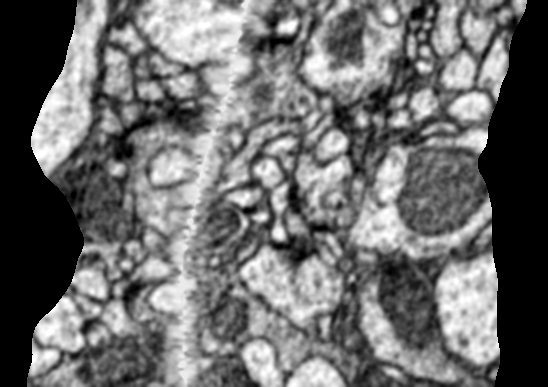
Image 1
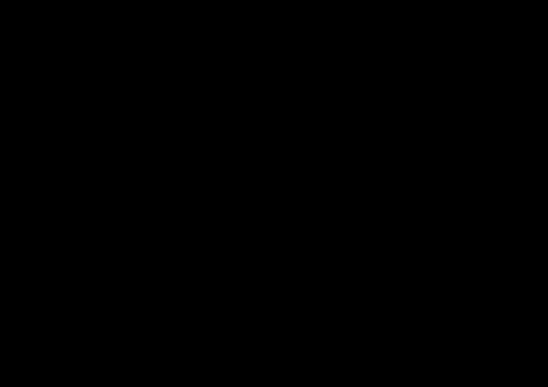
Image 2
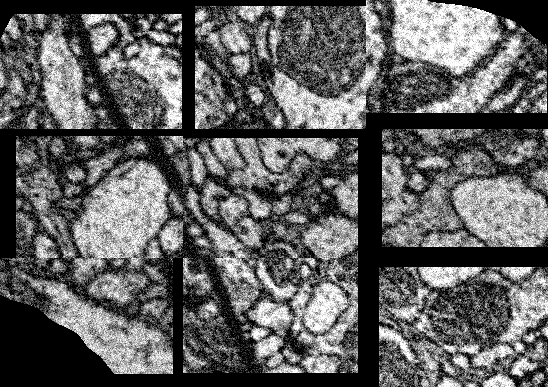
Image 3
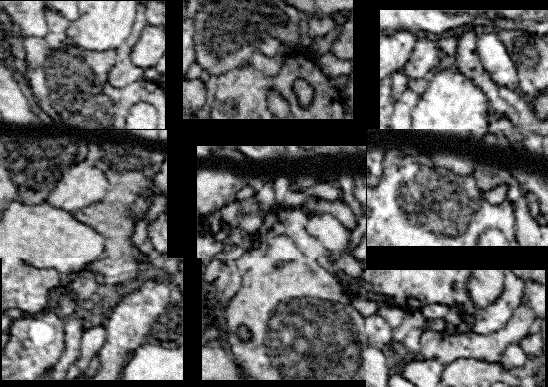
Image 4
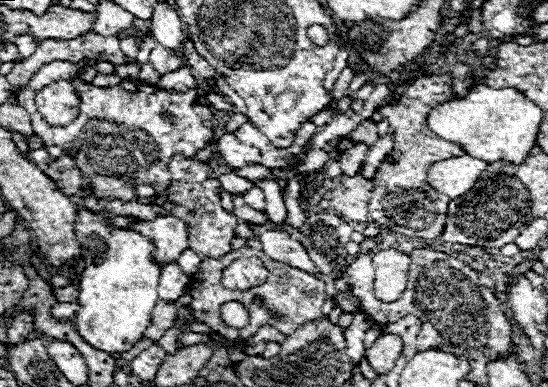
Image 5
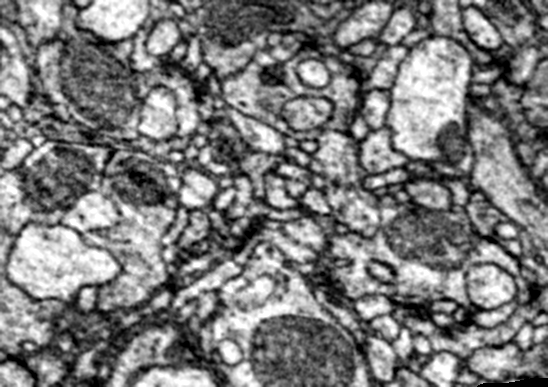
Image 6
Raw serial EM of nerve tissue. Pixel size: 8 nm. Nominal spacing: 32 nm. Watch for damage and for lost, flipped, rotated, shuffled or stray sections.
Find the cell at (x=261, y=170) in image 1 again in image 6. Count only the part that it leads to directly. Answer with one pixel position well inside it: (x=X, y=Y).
(x=295, y=188)

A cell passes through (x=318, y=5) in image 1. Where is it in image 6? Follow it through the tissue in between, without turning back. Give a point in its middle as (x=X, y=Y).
(x=434, y=196)

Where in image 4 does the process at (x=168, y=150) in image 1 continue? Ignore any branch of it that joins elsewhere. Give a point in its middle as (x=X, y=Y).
(x=280, y=108)

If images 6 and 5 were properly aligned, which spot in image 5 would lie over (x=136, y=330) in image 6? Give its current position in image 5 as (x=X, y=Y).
(x=412, y=57)

